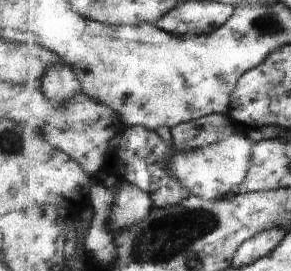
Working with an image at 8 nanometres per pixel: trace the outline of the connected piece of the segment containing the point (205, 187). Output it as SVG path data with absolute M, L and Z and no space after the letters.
M236 133L229 139L219 141L205 149L189 149L189 151L175 150L171 161L171 169L191 191L192 195L217 201L220 199L234 198L239 194L239 189L247 181L247 175L255 167L254 142L247 134Z

